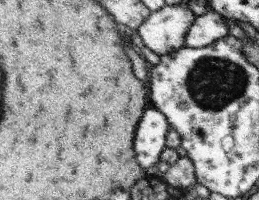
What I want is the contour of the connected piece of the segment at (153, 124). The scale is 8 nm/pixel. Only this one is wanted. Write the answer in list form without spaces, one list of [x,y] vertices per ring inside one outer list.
[[[151,108],[141,121],[141,131],[137,131],[137,155],[145,169],[159,165],[161,155],[167,147],[167,135],[172,124],[168,115],[159,108]]]

